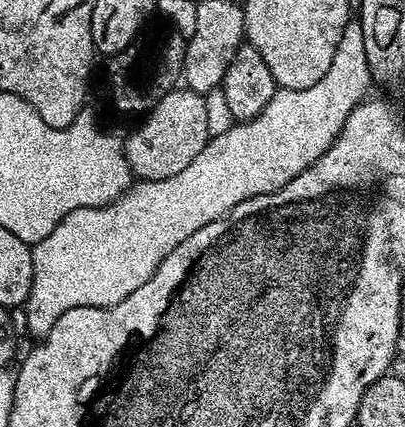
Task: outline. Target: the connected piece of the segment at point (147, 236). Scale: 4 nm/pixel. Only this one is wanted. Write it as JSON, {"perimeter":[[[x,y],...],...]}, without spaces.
{"perimeter":[[[352,20],[345,24],[345,32],[341,32],[341,44],[337,44],[337,52],[333,56],[333,64],[329,64],[329,72],[325,72],[325,76],[321,80],[317,80],[317,84],[313,84],[313,88],[276,89],[273,100],[269,100],[269,104],[265,104],[265,108],[260,114],[253,116],[248,122],[235,122],[228,131],[208,138],[205,148],[201,148],[201,153],[190,162],[189,168],[177,172],[177,176],[169,176],[165,180],[153,180],[152,182],[139,180],[110,206],[90,206],[69,212],[69,216],[65,216],[65,220],[61,220],[57,224],[57,228],[53,228],[53,232],[49,232],[49,236],[45,236],[45,240],[31,246],[33,284],[29,288],[29,296],[25,303],[28,314],[28,335],[35,340],[43,338],[49,332],[49,328],[53,328],[53,324],[57,324],[57,320],[61,320],[61,316],[65,316],[65,312],[69,312],[69,308],[121,304],[121,300],[125,300],[125,296],[137,292],[137,288],[141,288],[141,284],[145,284],[145,280],[149,280],[149,276],[153,276],[153,272],[157,272],[157,268],[163,263],[165,256],[169,256],[169,252],[173,252],[173,248],[177,248],[177,244],[181,244],[181,240],[189,240],[189,236],[193,236],[193,232],[197,232],[197,228],[205,228],[205,224],[213,224],[213,220],[225,217],[234,206],[241,204],[246,198],[265,196],[285,188],[285,184],[289,184],[289,180],[293,180],[298,174],[305,172],[305,168],[313,165],[331,147],[333,140],[337,140],[345,120],[349,120],[351,109],[368,97],[367,89],[370,86],[373,86],[373,79],[369,60],[365,57],[363,25],[357,20]]]}

